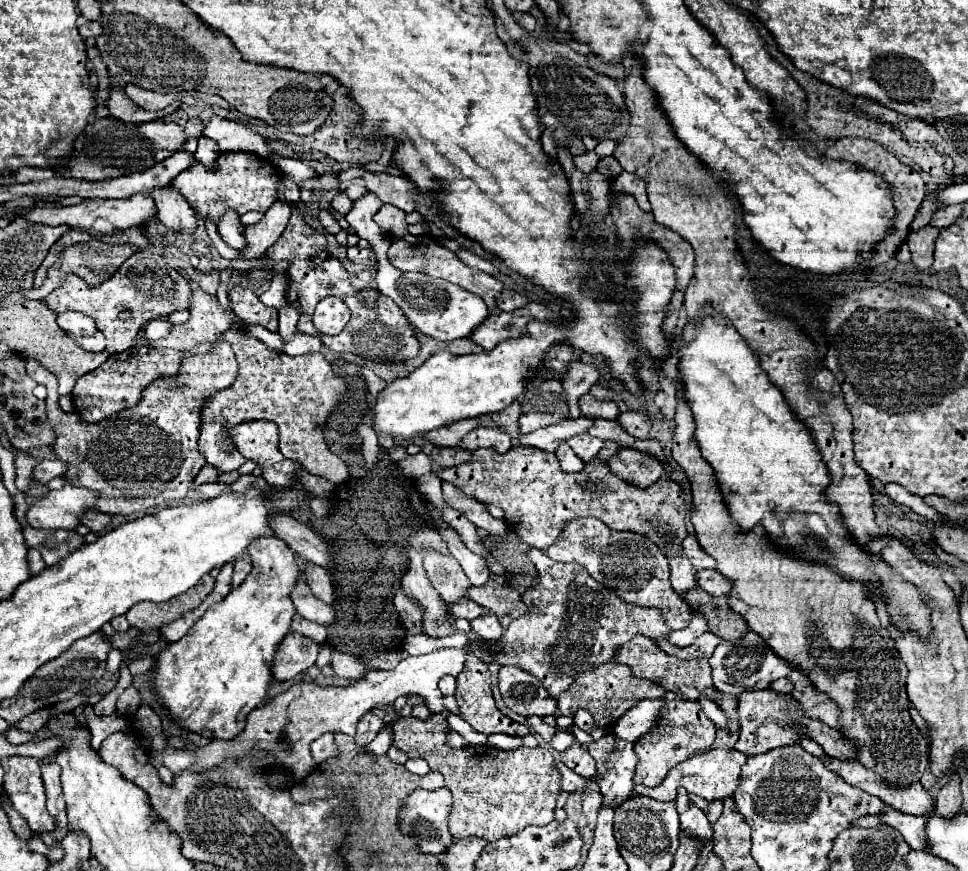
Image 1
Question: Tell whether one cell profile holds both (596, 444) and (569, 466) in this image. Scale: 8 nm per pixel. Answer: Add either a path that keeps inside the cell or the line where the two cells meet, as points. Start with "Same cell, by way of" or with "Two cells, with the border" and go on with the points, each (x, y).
Two cells, with the border (568, 442), (568, 445), (574, 450), (574, 453), (576, 453), (576, 455), (580, 457), (580, 459), (584, 461), (585, 464)

